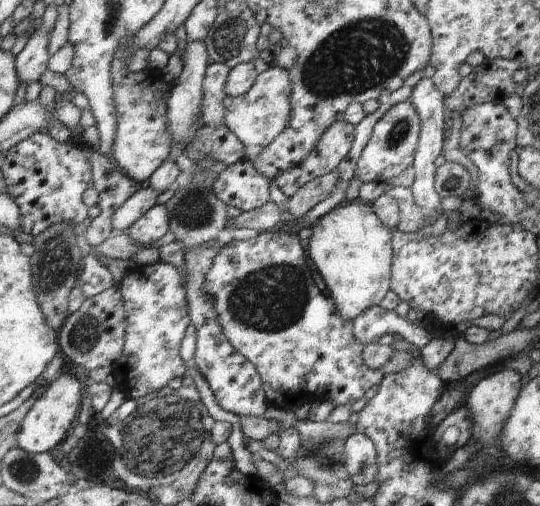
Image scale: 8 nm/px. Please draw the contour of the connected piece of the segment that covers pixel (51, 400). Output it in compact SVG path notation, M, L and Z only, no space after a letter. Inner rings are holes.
M61 374L61 378L51 382L47 392L35 402L35 406L27 414L19 432L19 448L31 454L47 454L47 452L55 454L73 432L73 422L77 418L79 408L83 406L81 400L83 400L81 382L71 374Z

